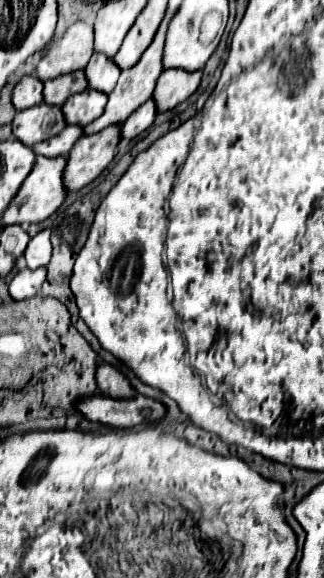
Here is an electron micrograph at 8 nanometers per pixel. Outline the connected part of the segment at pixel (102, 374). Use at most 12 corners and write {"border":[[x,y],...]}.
{"border":[[101,363],[99,391],[107,397],[129,399],[135,393],[129,377]]}

